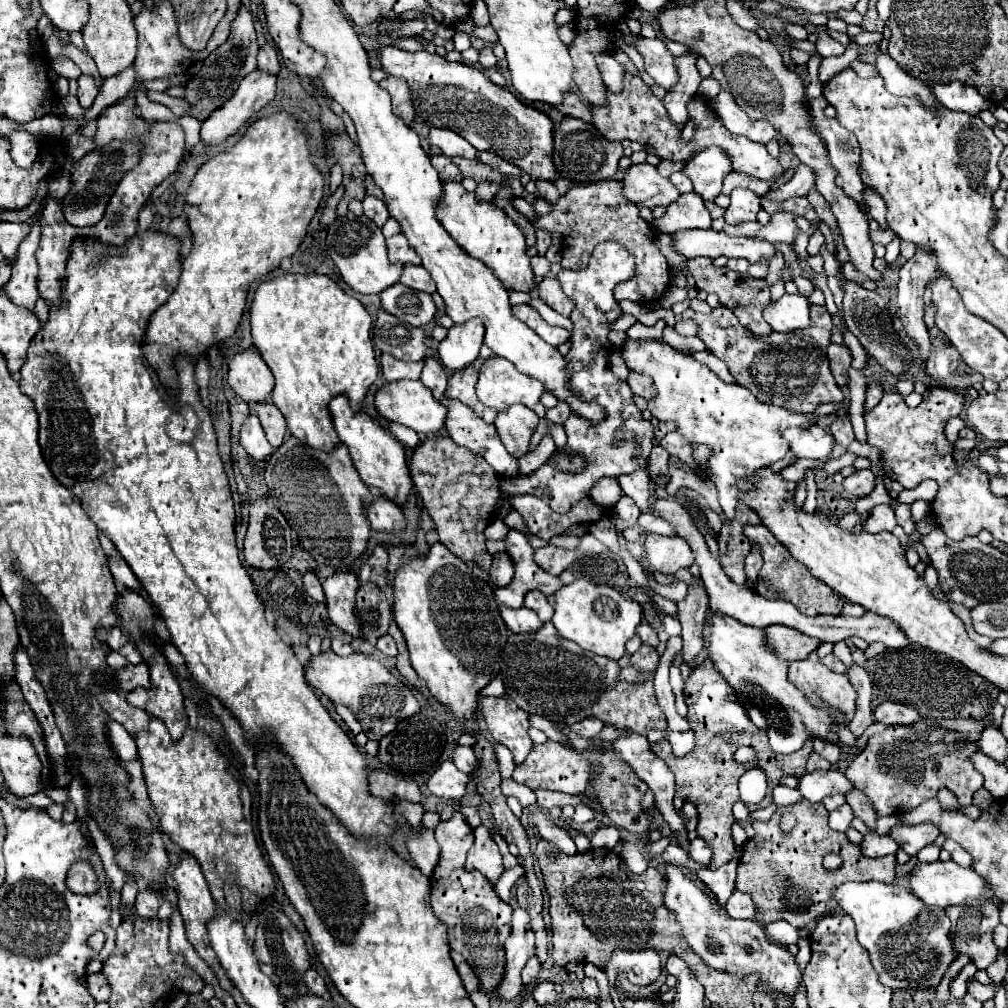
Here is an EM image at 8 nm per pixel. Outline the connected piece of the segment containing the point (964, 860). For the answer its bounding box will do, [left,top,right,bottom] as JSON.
[943,839,972,868]

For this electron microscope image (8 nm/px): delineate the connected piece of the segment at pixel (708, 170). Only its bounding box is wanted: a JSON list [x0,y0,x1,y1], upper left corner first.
[683,148,733,200]

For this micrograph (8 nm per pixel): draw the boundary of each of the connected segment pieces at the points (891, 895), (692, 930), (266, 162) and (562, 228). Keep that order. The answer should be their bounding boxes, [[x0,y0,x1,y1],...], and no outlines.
[[833,882,957,990],[665,862,803,1000],[145,112,323,394],[533,180,671,302]]

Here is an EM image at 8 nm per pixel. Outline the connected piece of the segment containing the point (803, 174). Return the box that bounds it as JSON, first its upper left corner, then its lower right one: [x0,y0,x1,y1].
[767,162,815,200]

